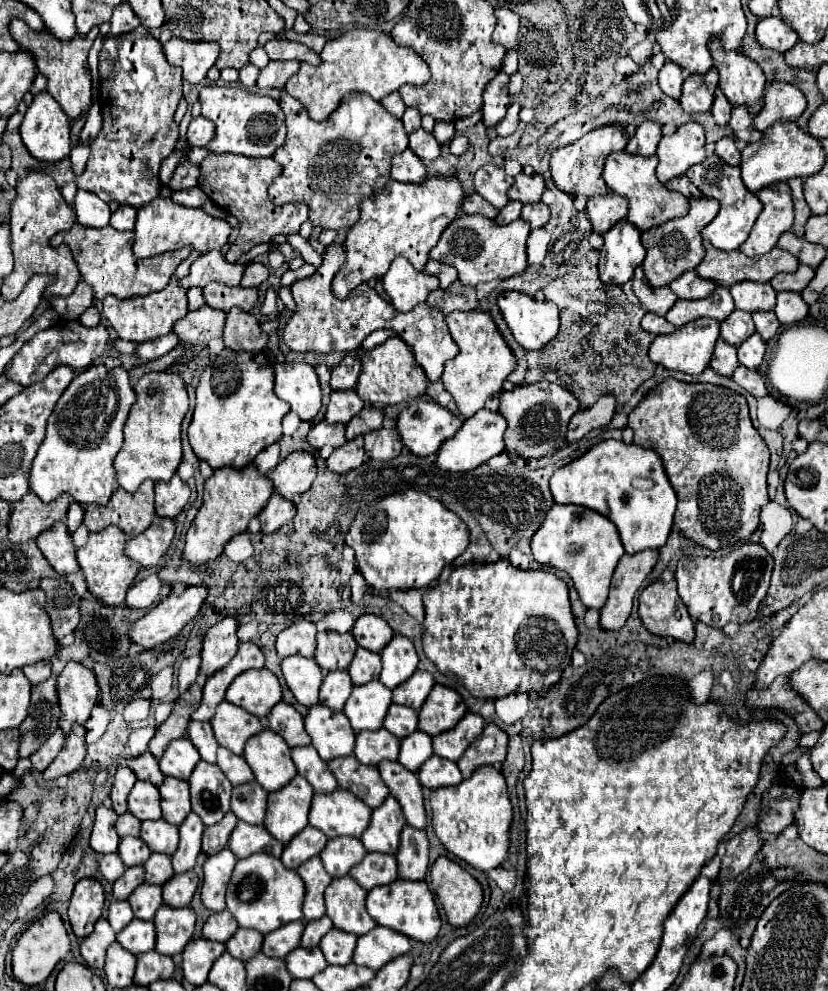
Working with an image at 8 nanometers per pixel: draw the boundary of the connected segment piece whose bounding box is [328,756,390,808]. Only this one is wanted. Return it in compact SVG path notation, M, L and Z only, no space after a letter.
M342 756L328 762L328 768L338 780L338 786L350 790L354 796L364 800L370 808L378 808L390 794L380 778L376 766L364 766L356 756Z

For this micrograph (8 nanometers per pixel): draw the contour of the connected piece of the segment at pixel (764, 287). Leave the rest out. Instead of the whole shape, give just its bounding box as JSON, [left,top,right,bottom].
[730,280,776,312]

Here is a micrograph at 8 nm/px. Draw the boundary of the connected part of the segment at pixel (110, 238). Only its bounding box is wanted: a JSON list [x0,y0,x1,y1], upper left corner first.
[64,224,192,300]

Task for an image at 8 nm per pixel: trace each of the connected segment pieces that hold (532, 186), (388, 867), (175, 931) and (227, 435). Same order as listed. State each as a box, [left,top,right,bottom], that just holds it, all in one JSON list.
[[508,174,546,204],[350,852,398,890],[154,904,196,956],[188,348,288,470]]

